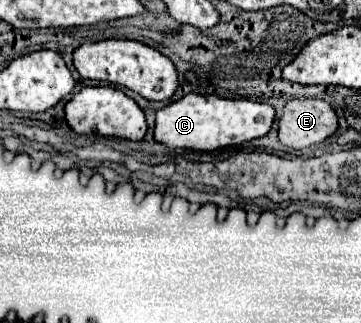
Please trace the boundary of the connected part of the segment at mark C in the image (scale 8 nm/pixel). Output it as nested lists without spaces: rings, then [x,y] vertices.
[[[187,94],[165,108],[157,110],[155,122],[155,142],[163,144],[169,150],[203,150],[211,152],[223,146],[237,146],[253,138],[261,138],[269,132],[275,118],[275,110],[269,104],[251,102],[251,100],[227,100],[219,96],[201,96]]]

